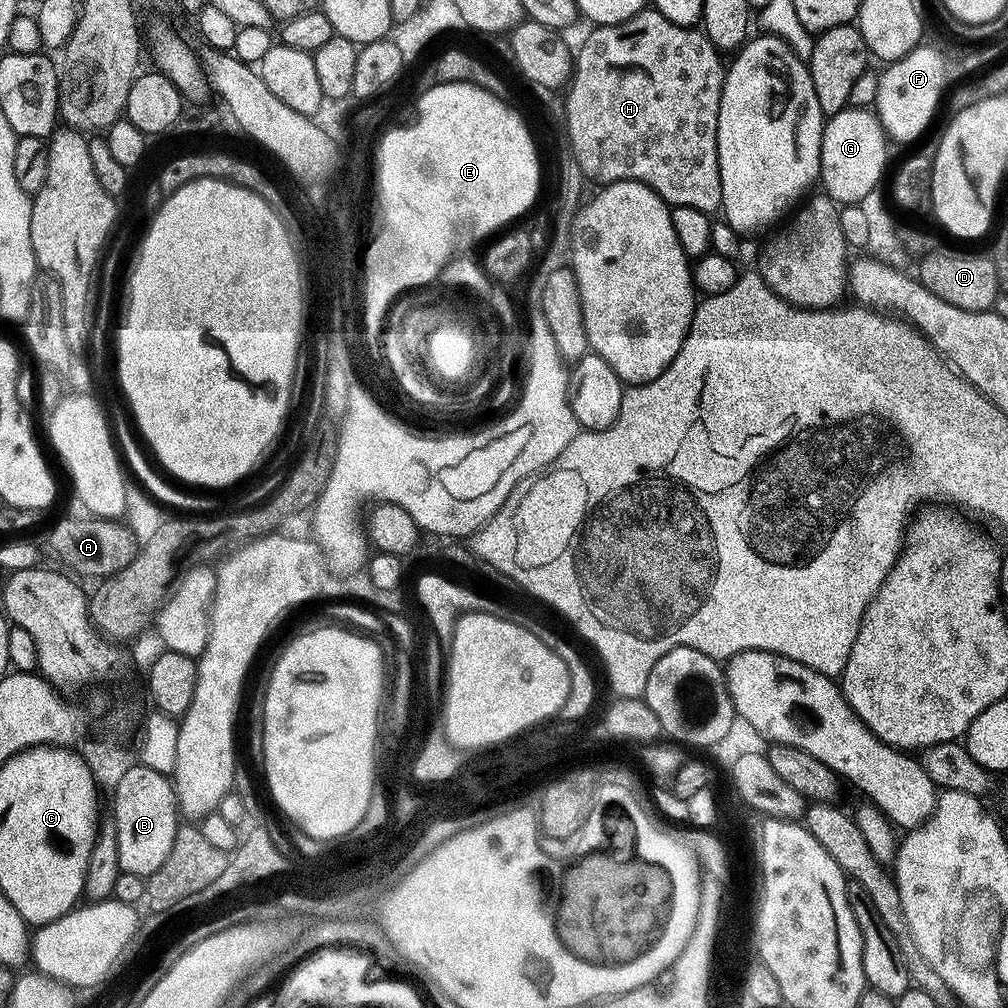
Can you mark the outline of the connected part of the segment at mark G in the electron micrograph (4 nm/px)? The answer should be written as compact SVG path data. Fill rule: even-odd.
M849 106L827 117L820 151L819 183L824 184L823 191L840 206L864 202L884 176L884 167L888 164L888 147L888 135L875 111Z

